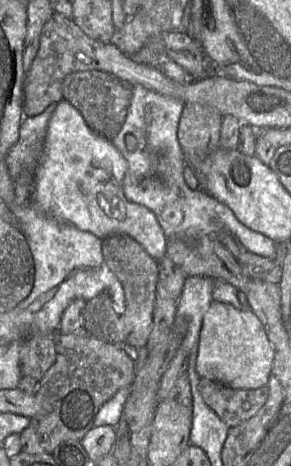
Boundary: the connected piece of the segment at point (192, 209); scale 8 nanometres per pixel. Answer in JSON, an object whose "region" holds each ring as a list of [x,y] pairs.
{"region":[[[132,86],[132,97],[124,124],[112,140],[114,147],[127,162],[127,172],[123,179],[123,193],[126,199],[151,210],[163,229],[167,239],[198,240],[205,236],[218,237],[222,232],[231,233],[249,252],[270,258],[275,254],[275,242],[265,235],[242,224],[233,211],[202,190],[190,189],[184,180],[186,157],[178,141],[177,128],[184,103],[167,97],[143,86]]]}

